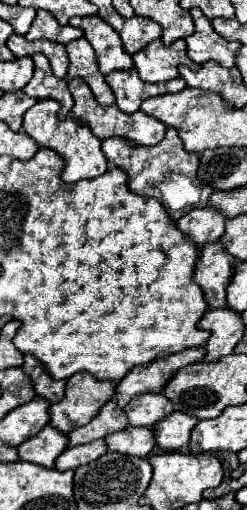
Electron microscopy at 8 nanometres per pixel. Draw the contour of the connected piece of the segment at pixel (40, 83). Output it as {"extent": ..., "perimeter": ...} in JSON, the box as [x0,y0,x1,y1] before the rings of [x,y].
{"extent":[22,53,74,119],"perimeter":[[[36,53],[34,57],[34,77],[30,79],[30,83],[22,89],[26,95],[34,97],[34,99],[54,99],[58,101],[62,107],[58,111],[58,119],[68,119],[70,109],[74,105],[72,95],[68,91],[68,81],[64,79],[56,79],[50,63],[44,55]]]}

